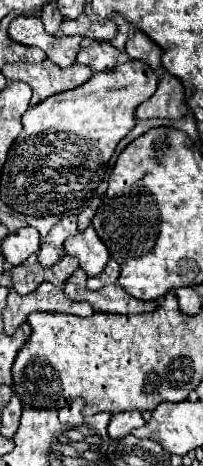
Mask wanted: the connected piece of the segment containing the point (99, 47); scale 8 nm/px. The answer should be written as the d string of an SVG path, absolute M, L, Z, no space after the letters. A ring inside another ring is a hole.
M84 38L80 42L80 52L76 62L90 66L94 72L110 72L118 62L120 52L110 42L96 42Z

